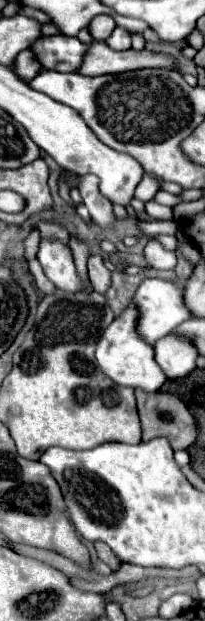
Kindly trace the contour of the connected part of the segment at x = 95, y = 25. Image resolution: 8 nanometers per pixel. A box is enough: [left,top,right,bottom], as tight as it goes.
[88,16,116,42]

